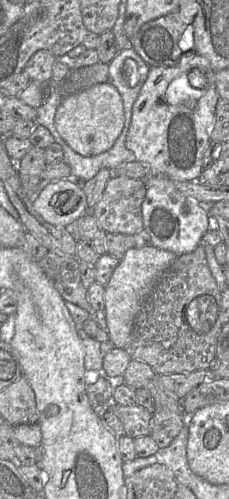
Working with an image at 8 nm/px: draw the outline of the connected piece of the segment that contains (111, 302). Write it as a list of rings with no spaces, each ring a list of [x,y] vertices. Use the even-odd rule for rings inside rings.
[[[149,245],[129,249],[120,260],[105,286],[104,294],[107,332],[115,348],[124,349],[127,346],[143,301],[151,292],[158,278],[176,258],[177,255],[171,251]]]

